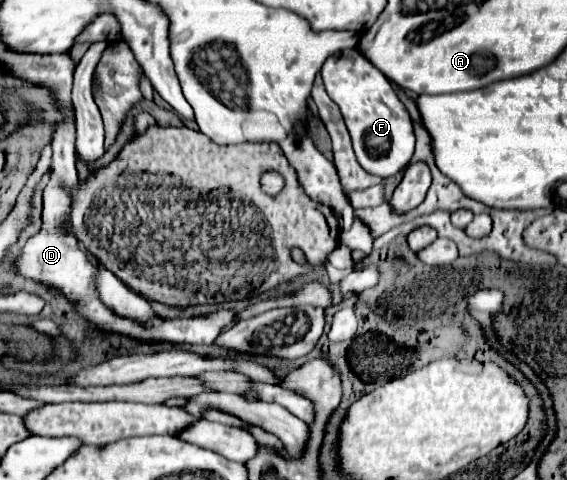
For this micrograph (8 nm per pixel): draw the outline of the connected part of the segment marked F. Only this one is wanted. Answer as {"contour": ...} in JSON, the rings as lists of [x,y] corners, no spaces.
{"contour":[[[344,49],[338,55],[330,55],[320,69],[326,93],[340,107],[346,127],[352,137],[352,147],[358,163],[370,175],[382,179],[402,171],[414,153],[412,119],[402,101],[392,91],[390,81],[370,67],[356,49]]]}

